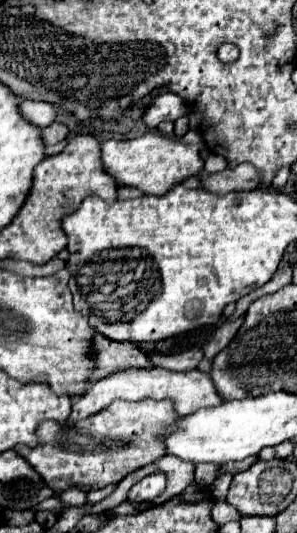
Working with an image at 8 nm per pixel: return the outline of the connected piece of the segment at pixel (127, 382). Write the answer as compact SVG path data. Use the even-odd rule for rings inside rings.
M152 368L152 370L120 370L114 374L108 374L102 380L96 380L86 394L78 396L72 402L72 414L70 420L82 420L88 418L96 412L100 412L102 408L106 408L112 400L116 398L124 398L124 400L142 400L142 398L154 398L154 400L162 400L168 398L174 402L174 410L178 412L178 416L188 416L200 408L210 408L210 406L218 406L222 400L214 390L214 384L210 380L208 374L198 372L198 370L188 370L188 372L170 372L164 368Z

